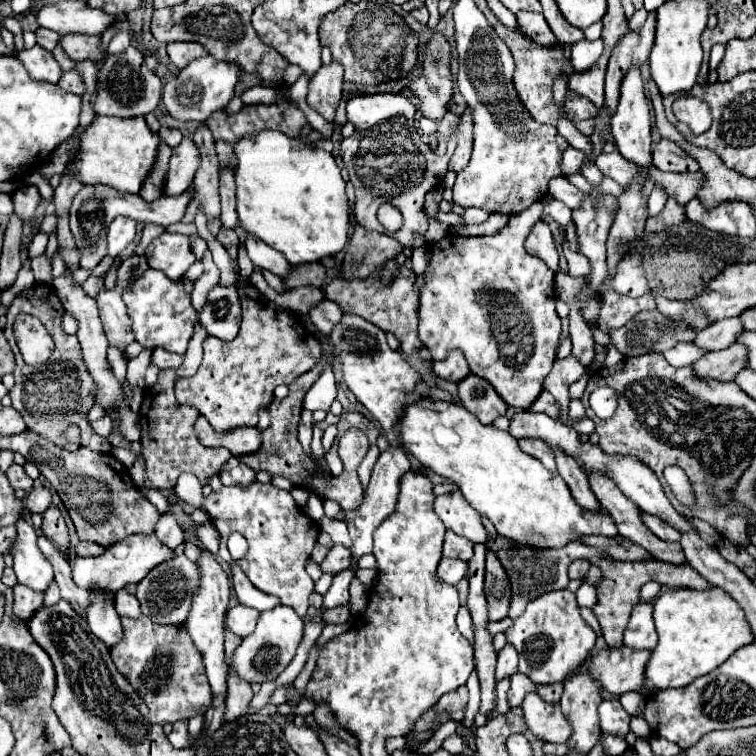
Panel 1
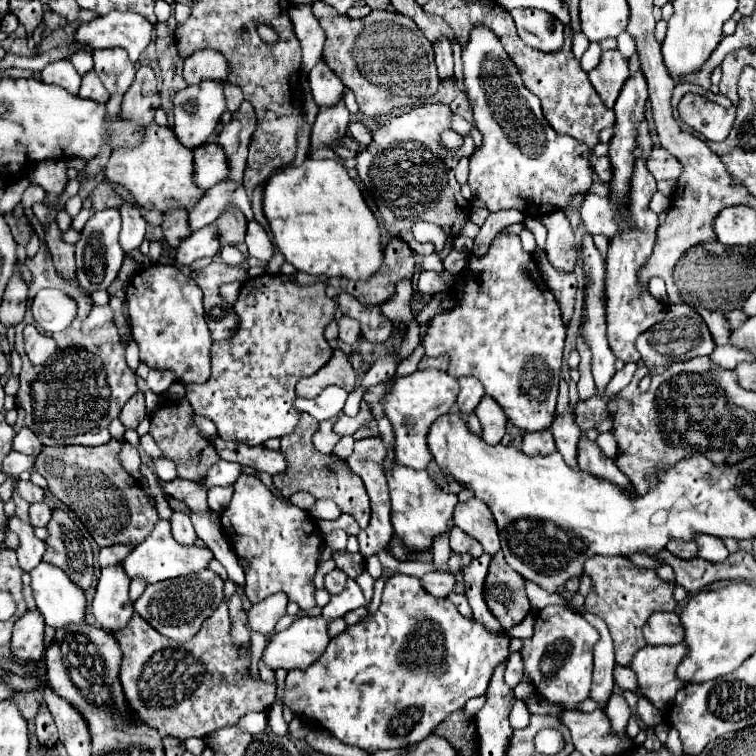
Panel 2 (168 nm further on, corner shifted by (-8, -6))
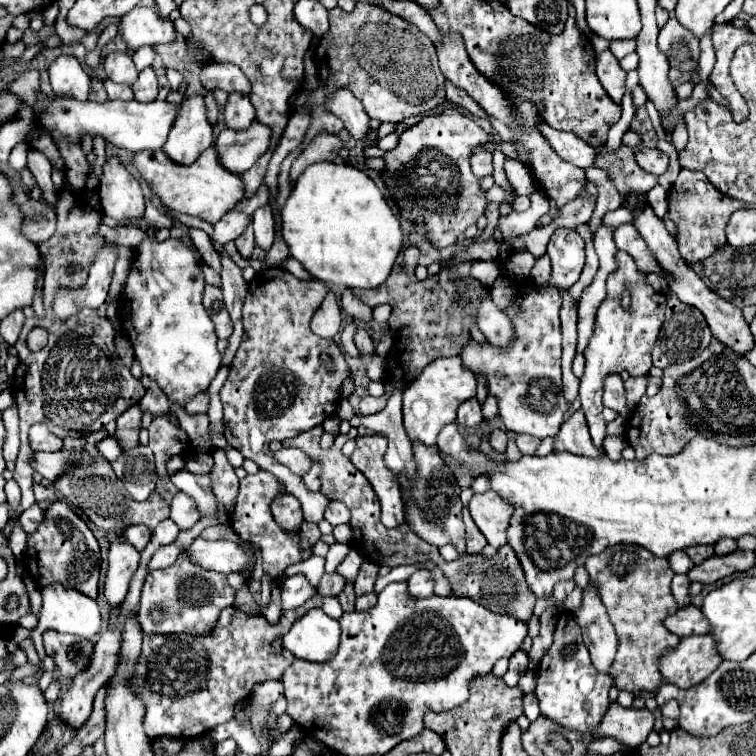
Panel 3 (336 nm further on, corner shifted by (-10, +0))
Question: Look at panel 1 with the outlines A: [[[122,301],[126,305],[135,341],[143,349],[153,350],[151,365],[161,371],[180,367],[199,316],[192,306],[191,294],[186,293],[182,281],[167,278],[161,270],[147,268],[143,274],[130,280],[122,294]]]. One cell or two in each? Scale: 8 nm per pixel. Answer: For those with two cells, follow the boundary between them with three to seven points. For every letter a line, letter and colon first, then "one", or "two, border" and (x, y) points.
A: two, border (153, 351), (160, 346), (183, 355)

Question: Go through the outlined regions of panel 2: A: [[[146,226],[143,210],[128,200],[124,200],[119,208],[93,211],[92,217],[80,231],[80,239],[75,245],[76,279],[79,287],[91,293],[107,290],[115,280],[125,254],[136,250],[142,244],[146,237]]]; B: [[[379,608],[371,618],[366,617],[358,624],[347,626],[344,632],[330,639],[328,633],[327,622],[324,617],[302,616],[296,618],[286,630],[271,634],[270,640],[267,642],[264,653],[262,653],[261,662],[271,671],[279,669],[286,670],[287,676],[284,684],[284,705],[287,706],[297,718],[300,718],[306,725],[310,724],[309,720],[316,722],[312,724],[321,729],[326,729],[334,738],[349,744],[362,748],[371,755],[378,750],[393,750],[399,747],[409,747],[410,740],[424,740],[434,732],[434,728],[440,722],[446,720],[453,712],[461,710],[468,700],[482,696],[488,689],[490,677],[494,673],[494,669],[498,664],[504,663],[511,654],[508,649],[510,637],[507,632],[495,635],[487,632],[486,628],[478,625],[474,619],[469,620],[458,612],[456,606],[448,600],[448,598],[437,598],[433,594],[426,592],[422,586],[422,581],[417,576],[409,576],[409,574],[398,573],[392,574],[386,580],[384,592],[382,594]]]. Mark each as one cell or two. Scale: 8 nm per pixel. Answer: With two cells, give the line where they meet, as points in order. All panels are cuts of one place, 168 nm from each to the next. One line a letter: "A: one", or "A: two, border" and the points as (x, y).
A: two, border (119, 208), (121, 221), (118, 242), (125, 253)
B: two, border (331, 639), (317, 657), (317, 660), (305, 670), (291, 670), (287, 672)

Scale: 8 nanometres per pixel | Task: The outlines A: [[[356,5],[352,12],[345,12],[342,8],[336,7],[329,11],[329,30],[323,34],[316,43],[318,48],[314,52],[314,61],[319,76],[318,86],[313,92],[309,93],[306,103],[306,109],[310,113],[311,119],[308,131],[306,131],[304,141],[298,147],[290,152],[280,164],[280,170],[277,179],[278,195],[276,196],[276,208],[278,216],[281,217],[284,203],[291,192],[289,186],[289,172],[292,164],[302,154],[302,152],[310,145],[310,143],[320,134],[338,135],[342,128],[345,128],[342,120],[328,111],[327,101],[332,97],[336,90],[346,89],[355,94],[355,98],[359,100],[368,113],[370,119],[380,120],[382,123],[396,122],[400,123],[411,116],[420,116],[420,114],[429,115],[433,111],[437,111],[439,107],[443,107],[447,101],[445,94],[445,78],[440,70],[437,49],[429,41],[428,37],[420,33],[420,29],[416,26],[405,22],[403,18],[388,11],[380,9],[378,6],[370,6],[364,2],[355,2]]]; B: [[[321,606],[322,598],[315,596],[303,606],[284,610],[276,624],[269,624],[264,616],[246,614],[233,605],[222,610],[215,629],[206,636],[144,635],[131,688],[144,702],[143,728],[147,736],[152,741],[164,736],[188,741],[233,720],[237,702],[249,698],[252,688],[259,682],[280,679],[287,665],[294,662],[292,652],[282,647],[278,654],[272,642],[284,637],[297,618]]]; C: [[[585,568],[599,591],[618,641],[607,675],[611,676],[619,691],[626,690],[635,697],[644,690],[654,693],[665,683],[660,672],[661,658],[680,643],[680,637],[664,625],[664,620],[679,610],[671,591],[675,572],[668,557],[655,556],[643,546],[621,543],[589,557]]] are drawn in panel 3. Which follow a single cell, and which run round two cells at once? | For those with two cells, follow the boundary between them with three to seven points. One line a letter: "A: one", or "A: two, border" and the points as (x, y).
A: one
B: one
C: one

